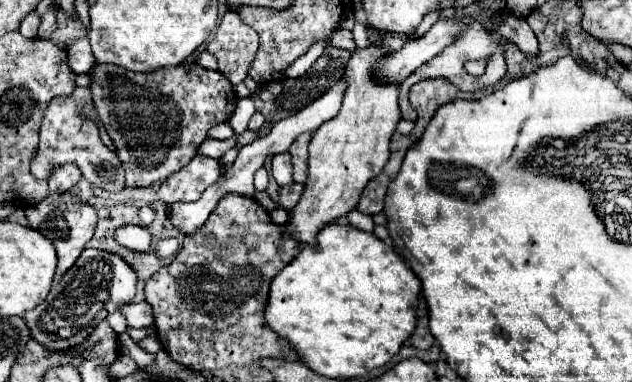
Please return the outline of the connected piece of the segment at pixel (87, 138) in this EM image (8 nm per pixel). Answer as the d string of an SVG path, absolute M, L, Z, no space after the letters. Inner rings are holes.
M75 88L71 96L53 98L47 108L45 116L41 120L39 130L39 154L31 163L31 173L39 180L48 179L56 167L73 162L79 166L83 176L93 184L109 192L123 190L125 174L121 168L121 160L113 150L109 150L101 138L97 128L97 112L91 102L91 90L89 88Z

